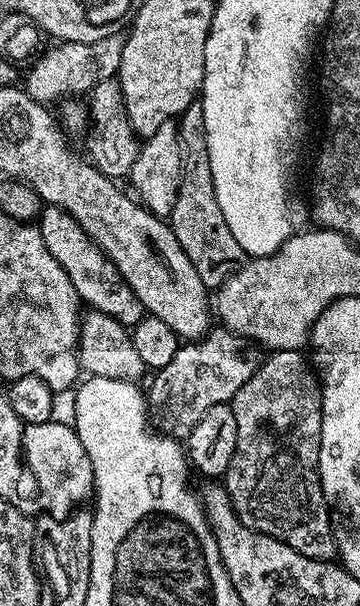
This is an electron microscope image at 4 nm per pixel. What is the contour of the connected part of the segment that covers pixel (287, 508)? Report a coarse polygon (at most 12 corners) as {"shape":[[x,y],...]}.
{"shape":[[301,351],[233,394],[223,486],[243,525],[335,555],[321,389]]}

